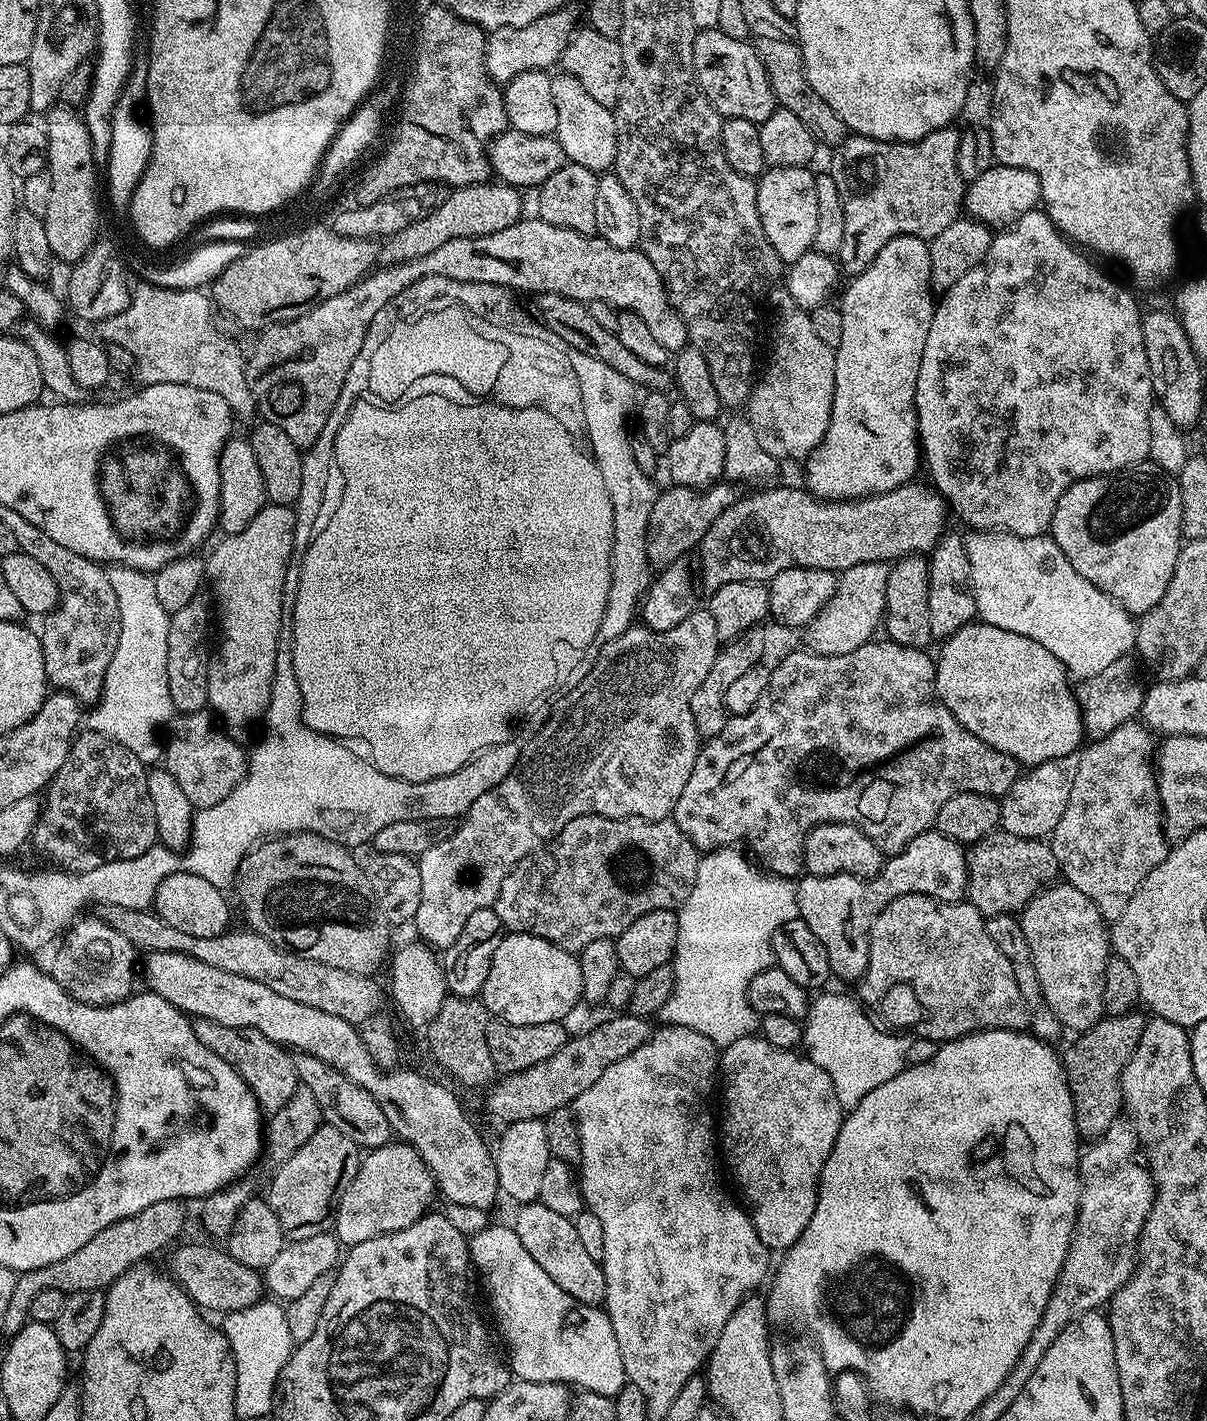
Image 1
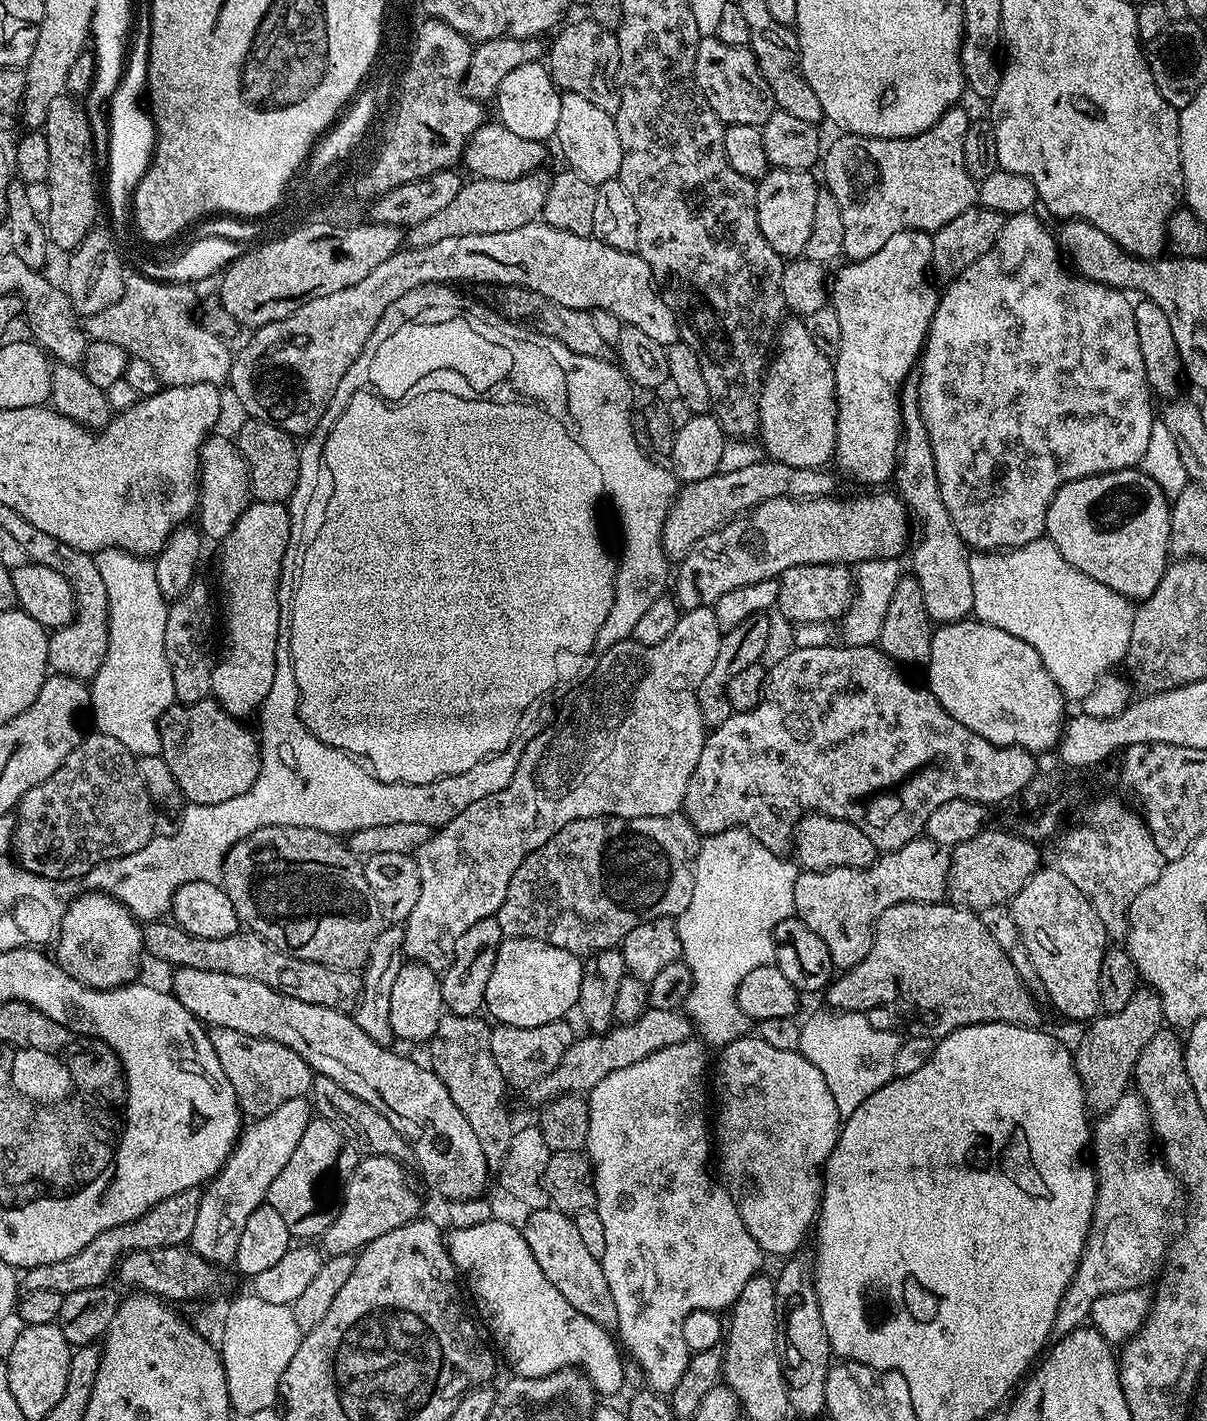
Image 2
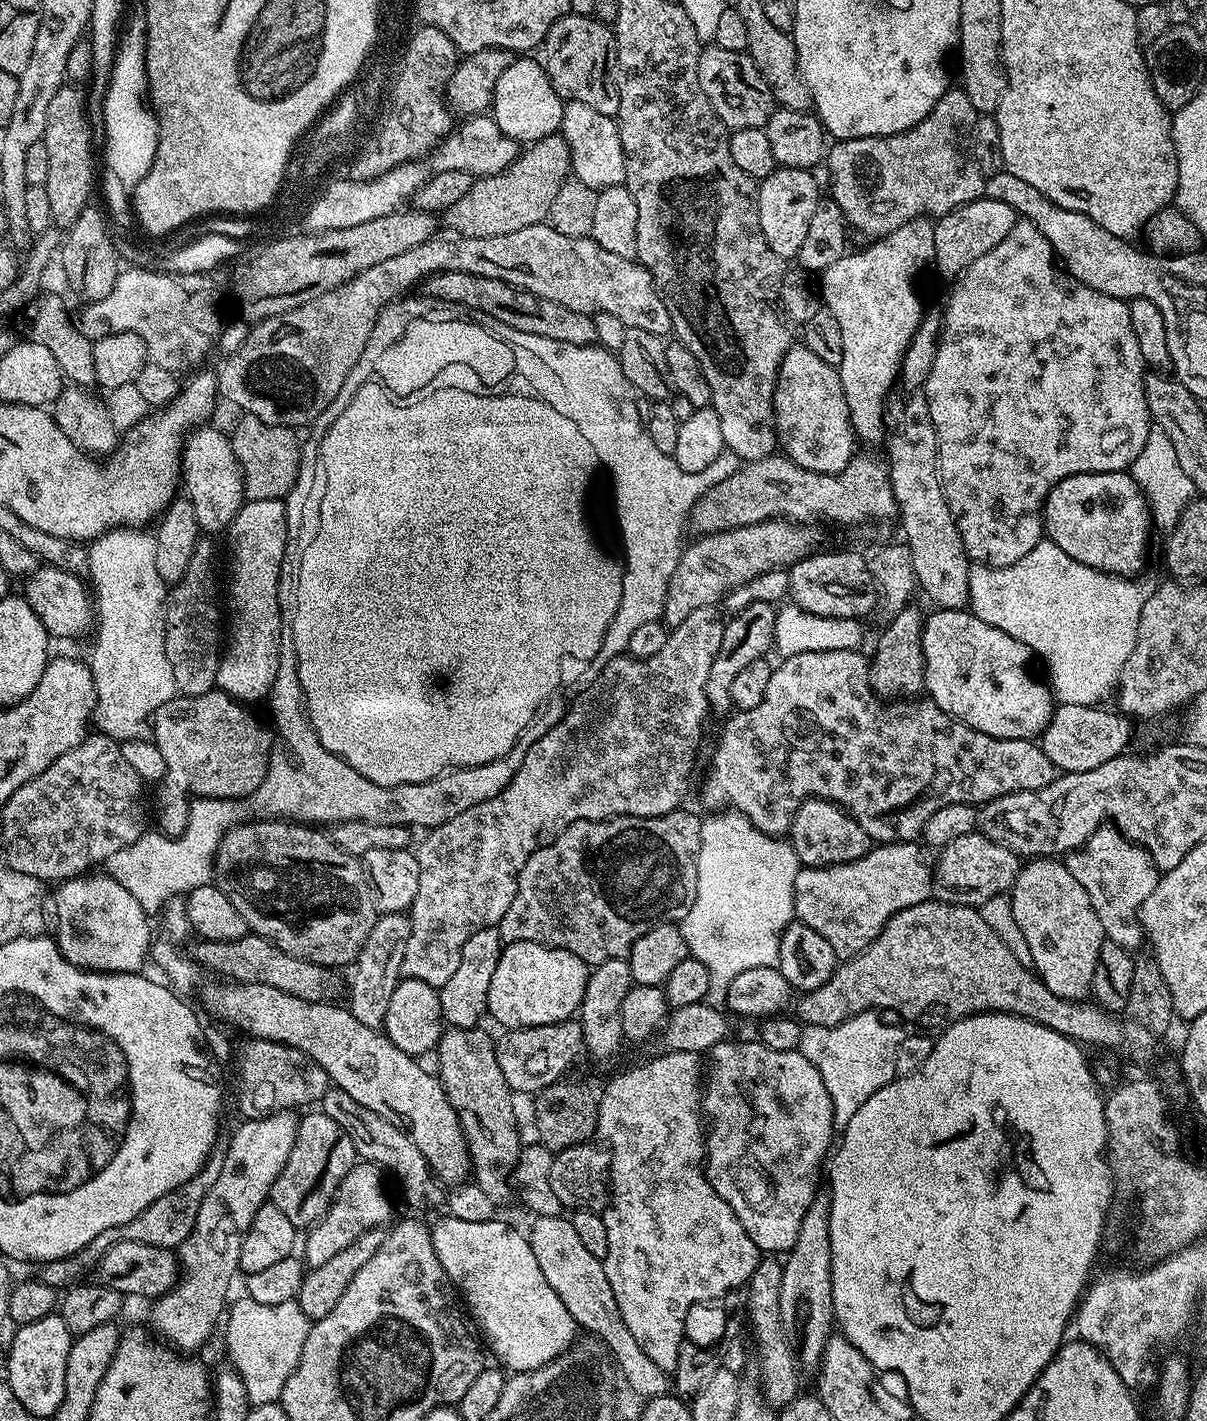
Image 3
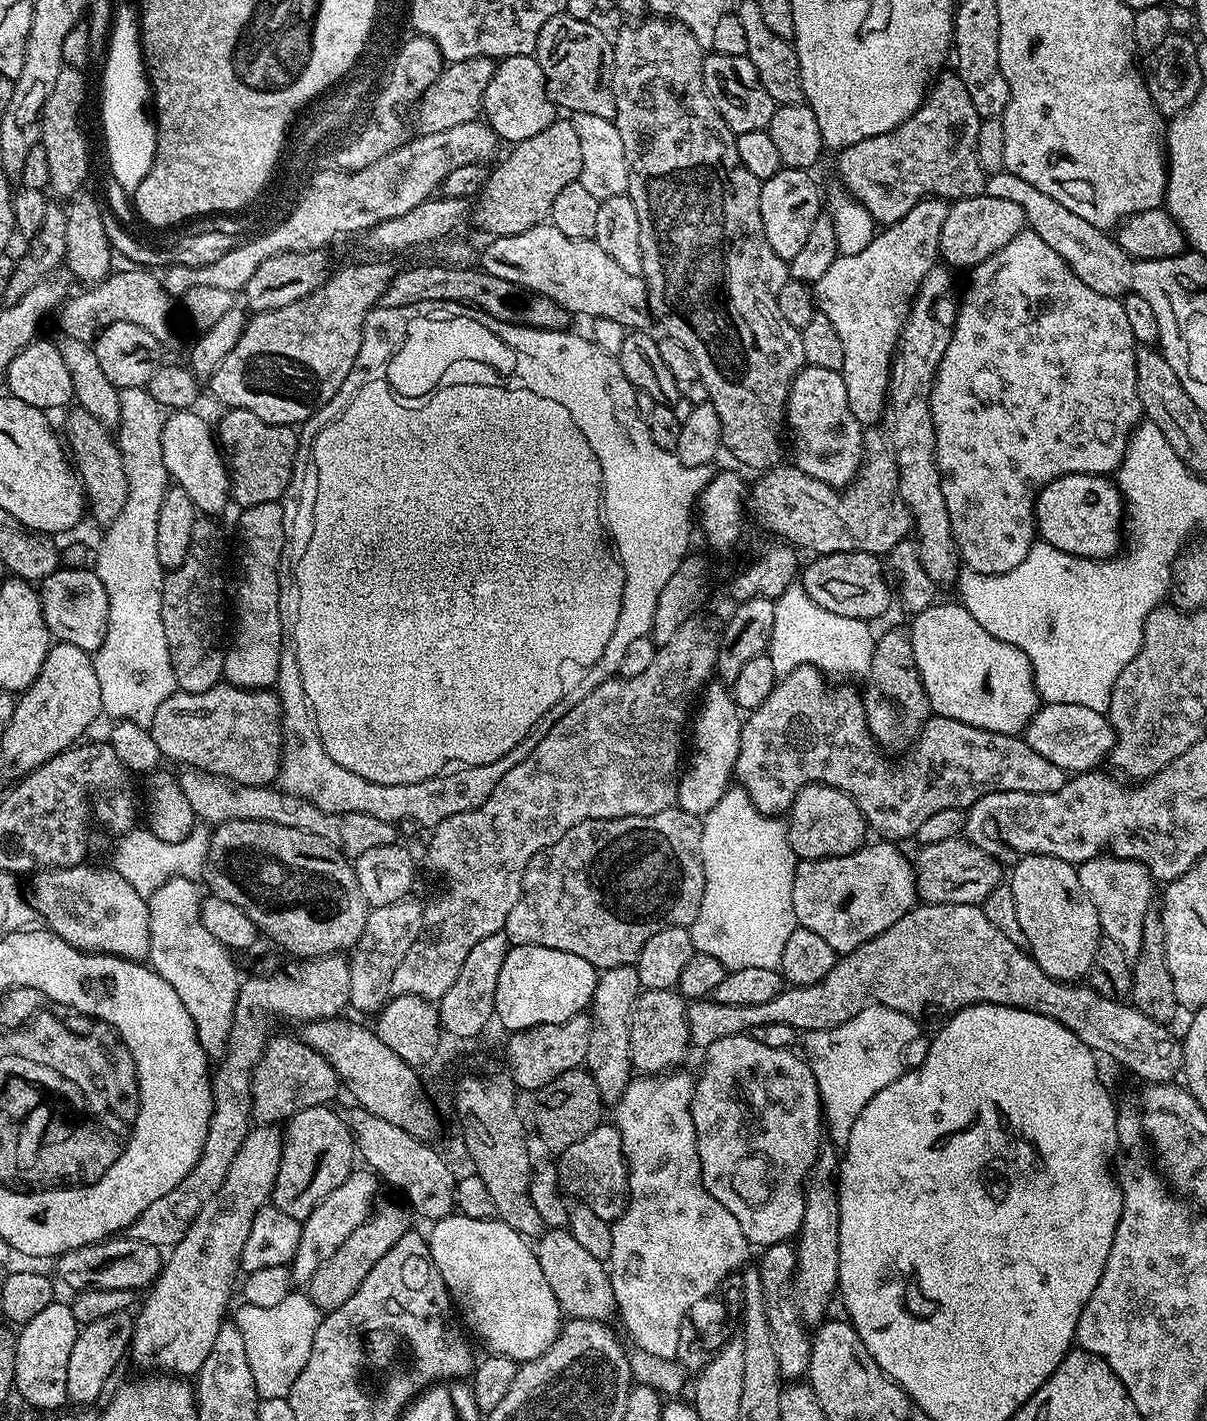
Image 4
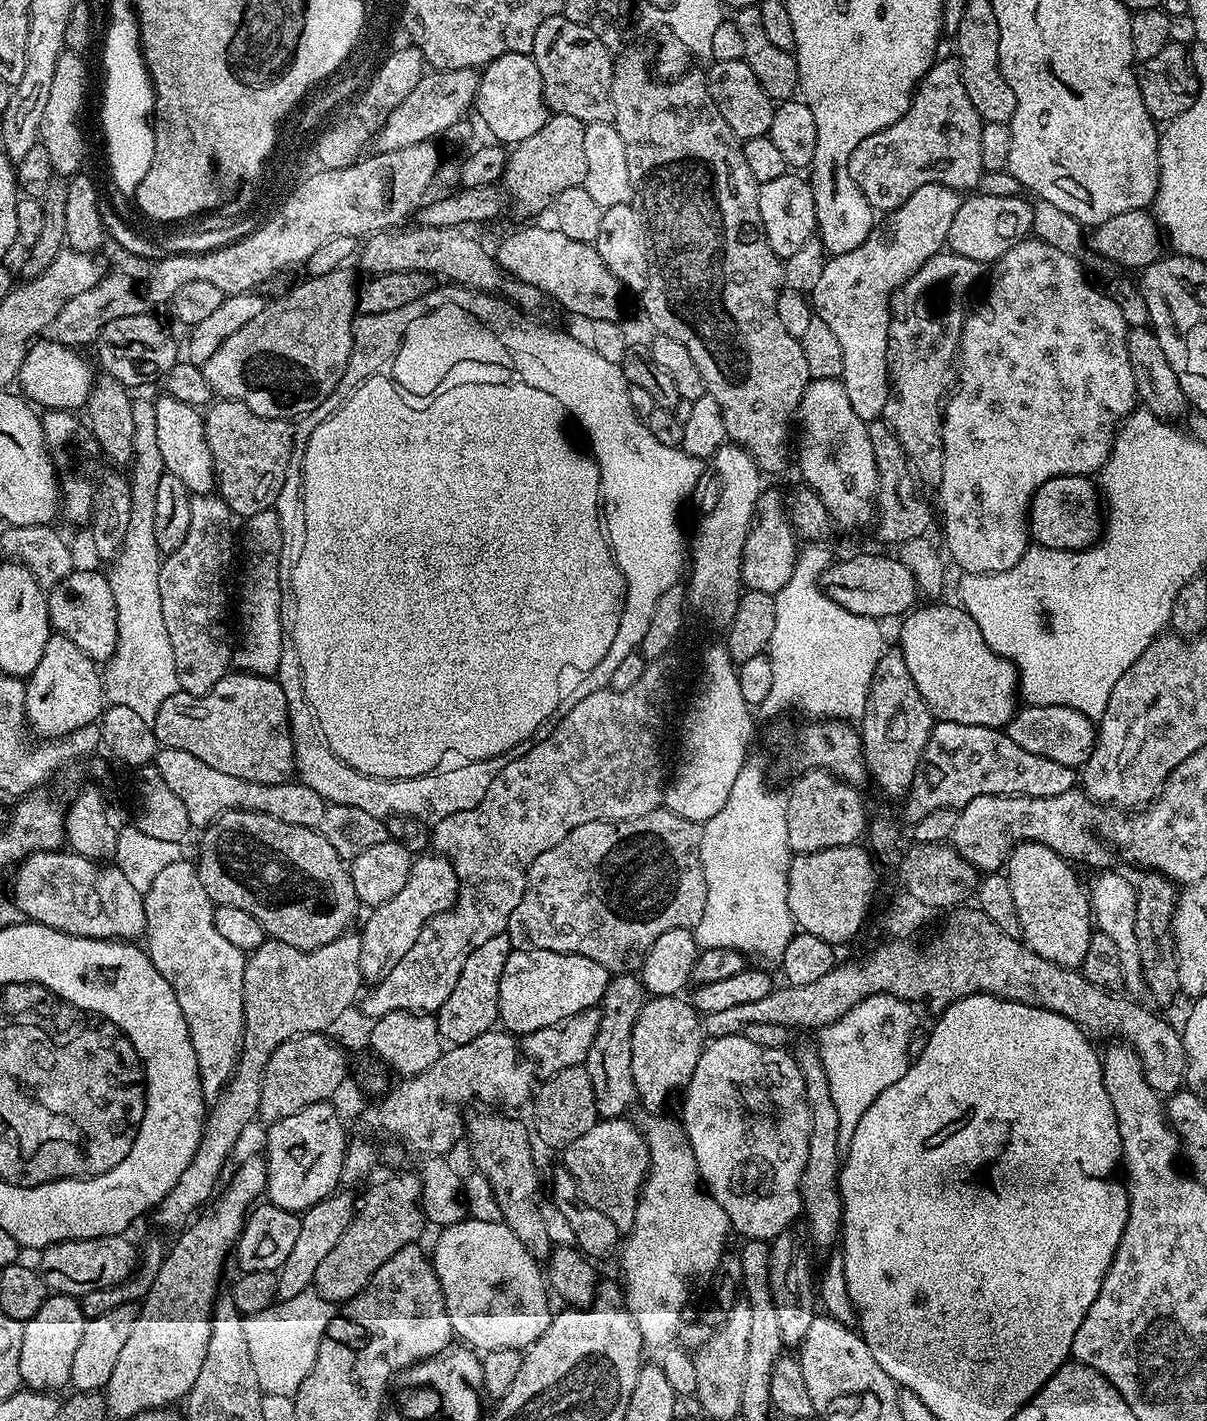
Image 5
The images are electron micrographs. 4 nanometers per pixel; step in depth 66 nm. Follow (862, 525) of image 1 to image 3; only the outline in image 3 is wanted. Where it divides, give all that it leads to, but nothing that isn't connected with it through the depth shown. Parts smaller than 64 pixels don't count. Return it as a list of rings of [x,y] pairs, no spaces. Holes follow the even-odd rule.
[[[763,520],[750,526],[731,528],[725,532],[713,532],[689,543],[670,574],[670,586],[666,590],[663,623],[674,629],[699,608],[719,605],[725,594],[758,578],[758,574],[772,572],[775,568],[787,569],[811,556],[816,536],[807,524],[794,524],[791,520]]]

